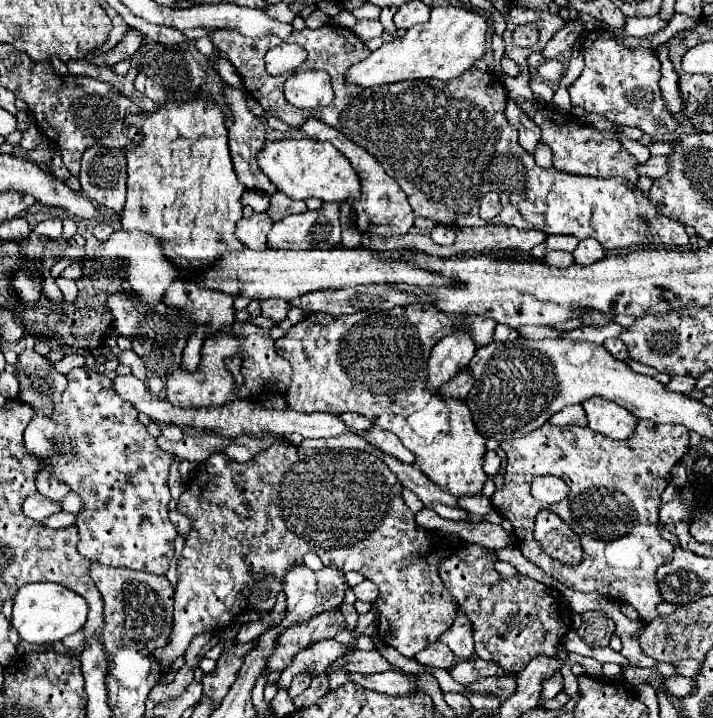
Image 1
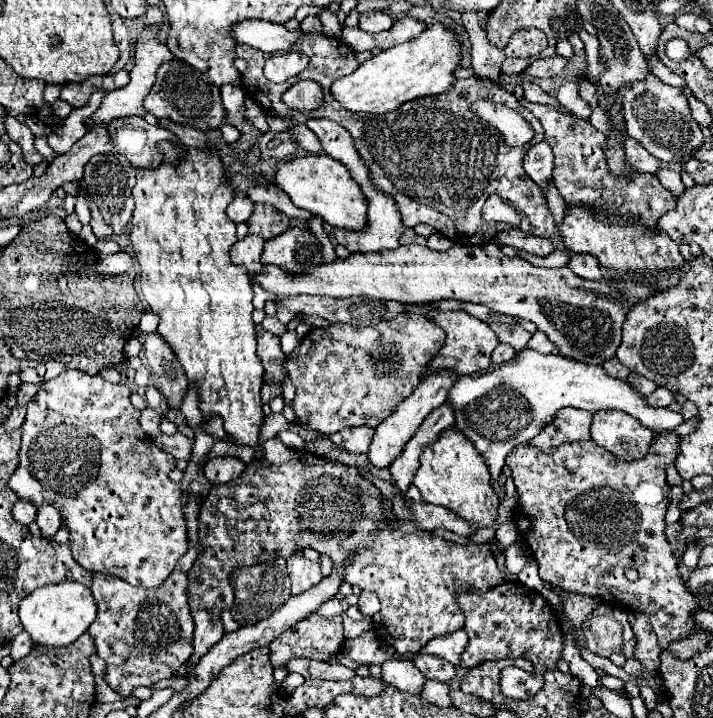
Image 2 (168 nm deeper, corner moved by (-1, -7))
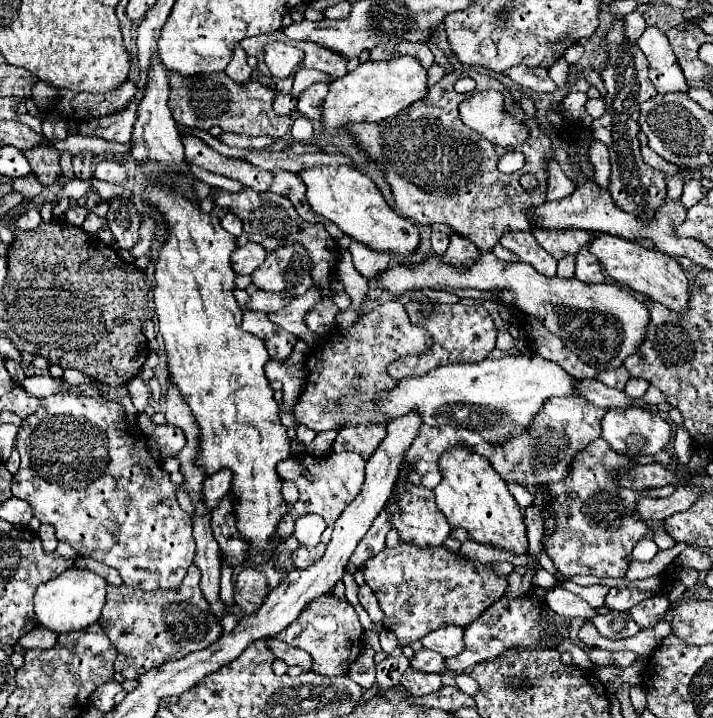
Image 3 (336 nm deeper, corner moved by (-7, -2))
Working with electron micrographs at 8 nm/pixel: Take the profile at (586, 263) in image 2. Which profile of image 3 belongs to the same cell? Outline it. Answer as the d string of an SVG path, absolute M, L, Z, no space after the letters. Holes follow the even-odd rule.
M582 248L576 254L576 278L580 278L582 282L604 282L604 274L600 268L600 262L596 256L592 256L588 252L588 248Z

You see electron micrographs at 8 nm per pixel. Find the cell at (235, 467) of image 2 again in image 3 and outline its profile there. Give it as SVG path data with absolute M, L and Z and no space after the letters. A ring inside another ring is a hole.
M222 468L222 470L214 472L212 476L208 476L208 480L204 482L204 488L202 488L208 508L214 508L218 504L218 500L230 490L230 484L232 484L232 472L228 468Z

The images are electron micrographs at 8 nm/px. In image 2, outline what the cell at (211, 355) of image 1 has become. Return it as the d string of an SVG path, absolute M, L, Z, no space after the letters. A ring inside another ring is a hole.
M260 325L256 327L258 331L258 357L264 363L264 381L272 383L282 383L282 371L284 371L284 361L286 355L280 349L280 337L274 333L264 331Z

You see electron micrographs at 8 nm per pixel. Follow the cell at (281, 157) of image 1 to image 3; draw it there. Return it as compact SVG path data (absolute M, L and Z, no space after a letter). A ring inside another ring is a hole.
M314 166L298 172L306 184L306 200L316 214L334 222L344 234L360 240L374 250L406 254L418 246L418 228L410 220L398 216L382 198L376 184L362 172L350 166Z

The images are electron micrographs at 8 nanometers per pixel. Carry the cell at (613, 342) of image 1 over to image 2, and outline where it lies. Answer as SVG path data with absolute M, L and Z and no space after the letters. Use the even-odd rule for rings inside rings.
M618 359L606 361L606 363L604 363L604 371L606 371L610 377L616 377L616 379L620 379L620 381L626 381L628 375L630 375L630 371L628 371Z

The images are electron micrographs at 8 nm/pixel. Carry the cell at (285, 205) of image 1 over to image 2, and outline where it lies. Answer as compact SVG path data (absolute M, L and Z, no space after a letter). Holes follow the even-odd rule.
M254 203L252 217L248 217L246 225L248 225L248 235L260 235L266 241L272 237L278 237L280 233L292 227L302 229L300 219L290 219L282 211L278 211L274 205L264 205L264 203Z

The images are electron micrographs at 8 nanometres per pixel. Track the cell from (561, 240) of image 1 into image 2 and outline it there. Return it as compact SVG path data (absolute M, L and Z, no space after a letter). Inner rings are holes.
M556 249L554 253L550 253L548 257L536 257L536 255L524 253L524 251L518 251L518 255L520 255L522 259L526 259L528 263L536 265L536 267L548 267L548 269L554 269L554 267L566 267L568 261L570 261L570 257L568 257L564 251L558 251L558 249Z

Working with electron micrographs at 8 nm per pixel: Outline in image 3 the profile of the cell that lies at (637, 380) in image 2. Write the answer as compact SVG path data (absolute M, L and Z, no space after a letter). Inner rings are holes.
M630 378L628 382L626 382L626 388L624 388L624 392L628 394L628 396L632 396L632 398L640 398L640 396L644 396L644 392L648 390L648 382L646 380L642 380L642 378Z

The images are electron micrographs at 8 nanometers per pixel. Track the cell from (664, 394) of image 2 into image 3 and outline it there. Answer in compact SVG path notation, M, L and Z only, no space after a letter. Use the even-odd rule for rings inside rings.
M584 378L578 384L578 394L582 394L586 400L600 408L628 408L636 404L636 398L630 398L624 390L616 390L610 386L604 386L596 378Z

